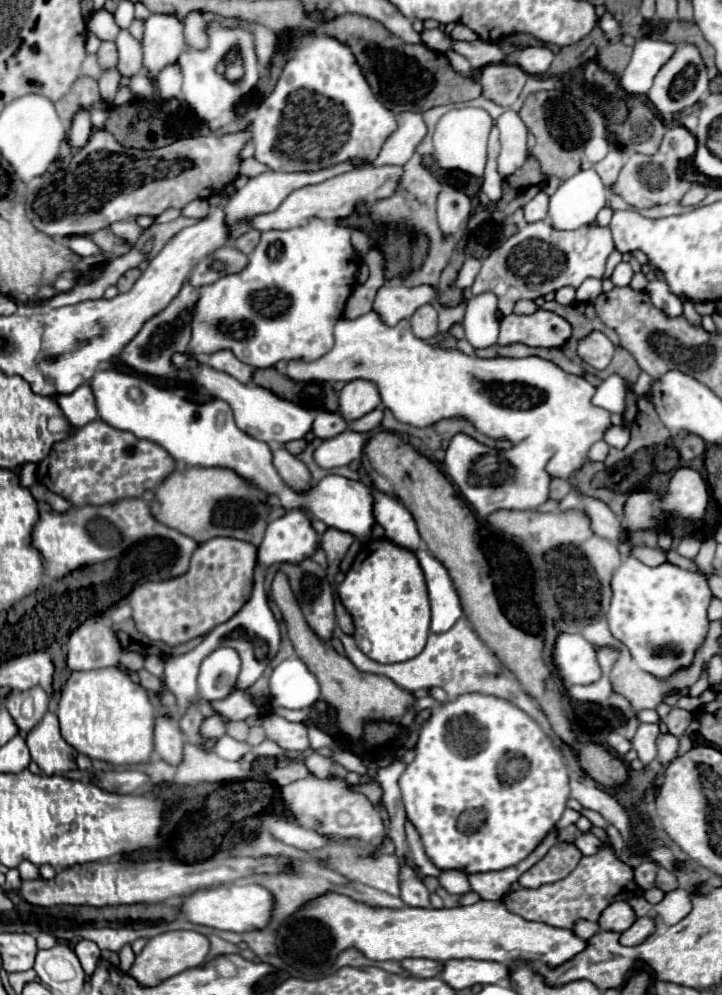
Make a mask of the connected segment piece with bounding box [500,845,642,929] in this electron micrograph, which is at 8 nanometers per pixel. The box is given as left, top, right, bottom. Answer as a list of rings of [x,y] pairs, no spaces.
[[[602,845],[598,853],[582,857],[578,867],[564,879],[556,883],[542,885],[538,889],[518,889],[506,893],[500,903],[504,907],[528,921],[542,921],[552,927],[572,929],[578,919],[598,921],[602,911],[614,901],[630,901],[632,897],[642,895],[642,889],[634,881],[634,867],[620,861],[616,851],[608,845]]]

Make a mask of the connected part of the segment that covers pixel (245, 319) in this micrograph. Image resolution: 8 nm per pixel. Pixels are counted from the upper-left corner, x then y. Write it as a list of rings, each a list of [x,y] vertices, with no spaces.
[[[310,219],[302,227],[288,231],[264,231],[258,245],[248,255],[248,265],[234,275],[198,287],[198,301],[192,309],[190,351],[196,355],[230,349],[252,367],[274,367],[278,361],[318,359],[334,345],[334,325],[344,313],[346,299],[356,283],[358,257],[350,243],[350,229],[336,221]]]

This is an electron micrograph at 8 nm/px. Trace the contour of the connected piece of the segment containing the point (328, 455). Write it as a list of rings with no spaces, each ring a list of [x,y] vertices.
[[[344,431],[332,439],[324,439],[316,449],[314,449],[314,461],[322,469],[334,469],[348,465],[350,461],[360,457],[360,451],[364,447],[364,437],[356,431]]]

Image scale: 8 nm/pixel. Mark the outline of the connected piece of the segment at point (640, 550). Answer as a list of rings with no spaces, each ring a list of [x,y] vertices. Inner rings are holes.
[[[624,541],[622,545],[618,545],[618,549],[624,553],[624,555],[632,555],[636,557],[638,561],[642,561],[644,565],[650,565],[650,567],[656,567],[656,565],[662,565],[666,563],[666,553],[662,549],[650,549],[650,547],[632,547],[628,541]]]

